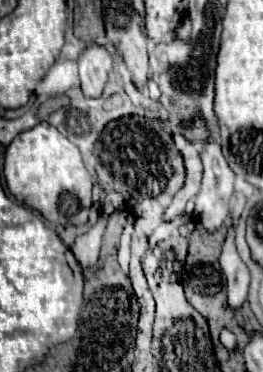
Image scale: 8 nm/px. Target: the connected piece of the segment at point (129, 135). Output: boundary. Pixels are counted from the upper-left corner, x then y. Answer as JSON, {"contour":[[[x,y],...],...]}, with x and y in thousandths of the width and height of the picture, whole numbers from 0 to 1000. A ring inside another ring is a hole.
{"contour":[[[487,312],[487,317],[456,317],[456,323],[433,323],[433,328],[418,328],[403,344],[395,344],[395,355],[388,355],[388,366],[380,366],[380,387],[388,387],[388,403],[380,403],[380,430],[388,430],[388,446],[433,473],[433,505],[471,527],[471,538],[479,538],[479,548],[494,548],[487,559],[510,570],[510,586],[517,586],[517,613],[510,613],[510,634],[502,634],[502,715],[494,715],[494,747],[510,753],[510,769],[517,769],[517,753],[540,753],[548,758],[548,737],[540,737],[540,720],[532,720],[532,694],[540,694],[540,683],[548,683],[548,672],[563,667],[563,634],[586,624],[586,613],[601,613],[608,602],[616,602],[616,575],[624,575],[624,565],[646,554],[646,543],[654,543],[654,532],[662,532],[662,522],[700,500],[700,441],[692,441],[692,419],[684,419],[684,409],[669,403],[669,392],[662,392],[662,376],[639,366],[639,360],[624,360],[624,349],[608,344],[608,333],[601,333],[601,323],[563,323],[563,317],[532,317],[532,312]]]}

